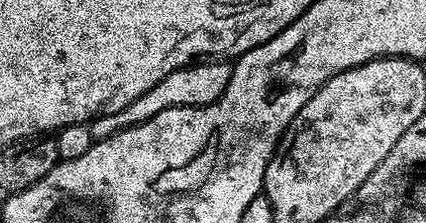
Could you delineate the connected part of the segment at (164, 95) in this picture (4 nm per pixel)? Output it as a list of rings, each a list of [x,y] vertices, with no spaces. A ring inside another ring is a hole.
[[[212,59],[207,63],[184,65],[178,71],[170,71],[166,79],[154,83],[146,95],[138,95],[130,107],[122,107],[122,111],[114,111],[114,115],[102,115],[91,122],[93,138],[109,137],[123,129],[142,124],[146,119],[158,115],[158,111],[166,111],[170,107],[190,107],[191,105],[209,105],[214,103],[226,91],[228,80],[232,74],[232,65],[224,59]]]

